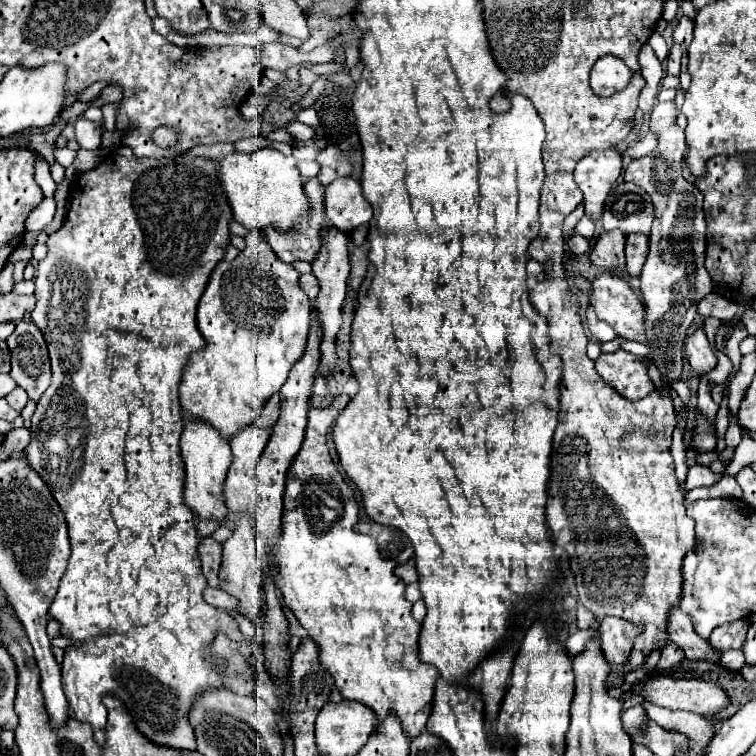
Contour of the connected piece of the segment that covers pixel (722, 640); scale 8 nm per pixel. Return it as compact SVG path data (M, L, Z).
M734 621L722 627L716 627L710 635L710 643L712 647L718 647L718 651L728 651L728 649L742 649L744 645L744 637L748 631L748 621Z

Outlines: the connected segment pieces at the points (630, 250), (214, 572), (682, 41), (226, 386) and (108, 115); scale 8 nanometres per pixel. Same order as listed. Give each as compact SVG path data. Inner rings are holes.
M630 233L626 237L626 267L630 275L634 277L640 275L646 255L648 255L648 237L642 233Z
M204 537L200 547L198 547L200 559L202 559L202 573L208 579L210 587L218 587L218 571L220 571L220 561L222 561L222 545L214 541L212 537Z
M682 15L680 23L674 29L674 43L682 45L686 49L690 45L690 41L692 41L692 29L694 29L694 23L688 17Z
M250 229L244 241L246 249L234 261L220 261L208 279L196 315L206 347L188 357L180 381L182 409L192 417L208 421L228 439L234 431L252 425L266 399L284 385L290 367L304 351L310 329L310 299L298 287L298 271L274 255L262 229Z
M114 103L102 105L102 115L104 115L104 127L108 131L112 131L114 129L114 121L116 121L116 105Z

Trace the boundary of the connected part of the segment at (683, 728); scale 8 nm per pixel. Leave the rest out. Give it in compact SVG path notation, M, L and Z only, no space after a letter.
M642 703L646 715L656 721L660 727L664 729L674 729L678 733L688 735L688 739L692 743L696 743L698 747L702 747L702 751L706 749L706 743L710 743L710 735L714 735L714 727L710 727L710 723L704 721L701 715L694 715L688 711L670 711L670 709L662 709L654 703Z

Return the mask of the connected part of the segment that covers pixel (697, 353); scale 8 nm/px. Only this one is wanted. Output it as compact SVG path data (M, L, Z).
M694 327L692 333L686 337L684 351L686 351L688 363L692 365L692 369L698 375L704 375L704 373L708 373L708 371L712 371L716 367L716 357L712 353L710 341L708 341L702 327Z

